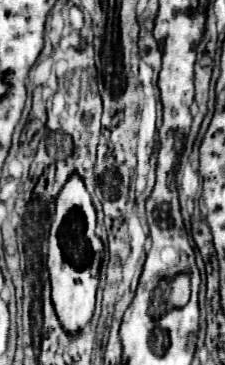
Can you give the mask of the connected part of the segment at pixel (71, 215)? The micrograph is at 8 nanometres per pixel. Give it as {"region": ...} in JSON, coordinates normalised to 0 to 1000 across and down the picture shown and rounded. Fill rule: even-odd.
{"region":[[[324,471],[244,548],[244,603],[218,630],[218,701],[209,701],[209,734],[236,789],[236,838],[280,899],[307,915],[351,910],[404,877],[422,849],[422,800],[458,707],[458,663],[422,641],[422,619],[431,597],[404,537],[369,504],[369,488],[342,471]]]}

